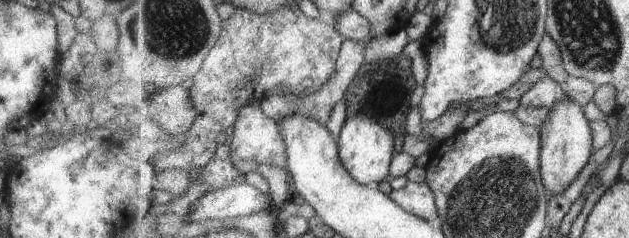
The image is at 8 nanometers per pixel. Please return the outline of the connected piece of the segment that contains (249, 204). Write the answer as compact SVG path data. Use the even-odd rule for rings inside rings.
M250 184L212 189L195 201L192 210L188 213L188 220L201 222L204 219L245 217L265 211L270 205L272 199Z

